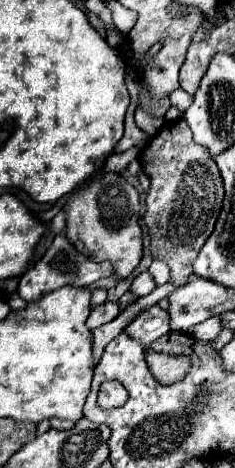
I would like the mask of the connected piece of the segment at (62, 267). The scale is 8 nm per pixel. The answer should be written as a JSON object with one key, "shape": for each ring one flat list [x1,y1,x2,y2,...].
{"shape":[[57,235,51,243,51,247,45,251,45,255,19,279,19,297,25,299,27,303,31,301,39,301,45,293,51,293,59,287,65,285,91,285,101,277,109,277,113,275,113,265,109,261,103,263,93,263,91,259,87,259,85,255,81,255,63,235]]}

